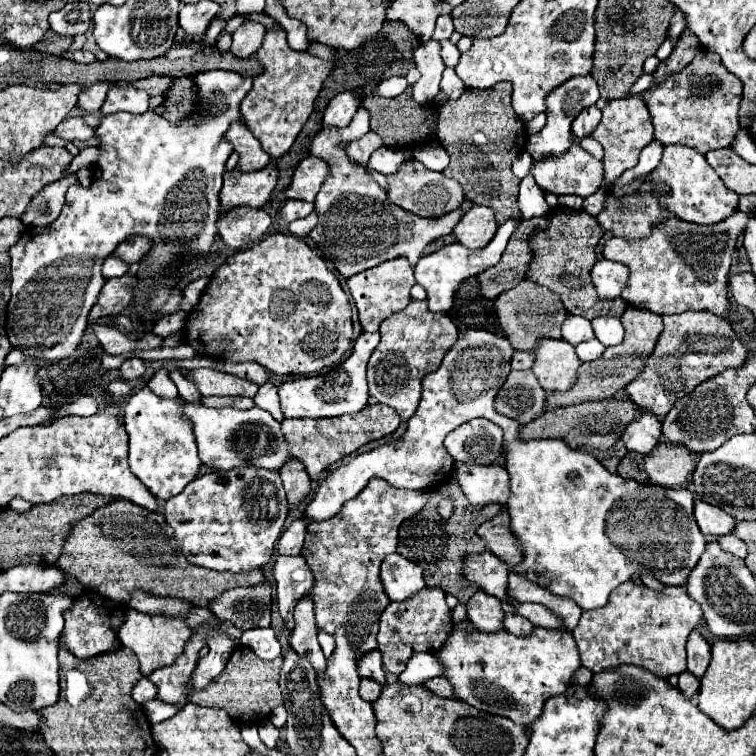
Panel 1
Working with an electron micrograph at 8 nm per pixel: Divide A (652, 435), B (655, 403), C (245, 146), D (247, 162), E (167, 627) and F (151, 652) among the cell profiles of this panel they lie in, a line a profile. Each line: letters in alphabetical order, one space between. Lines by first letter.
A
B
C D
E F

